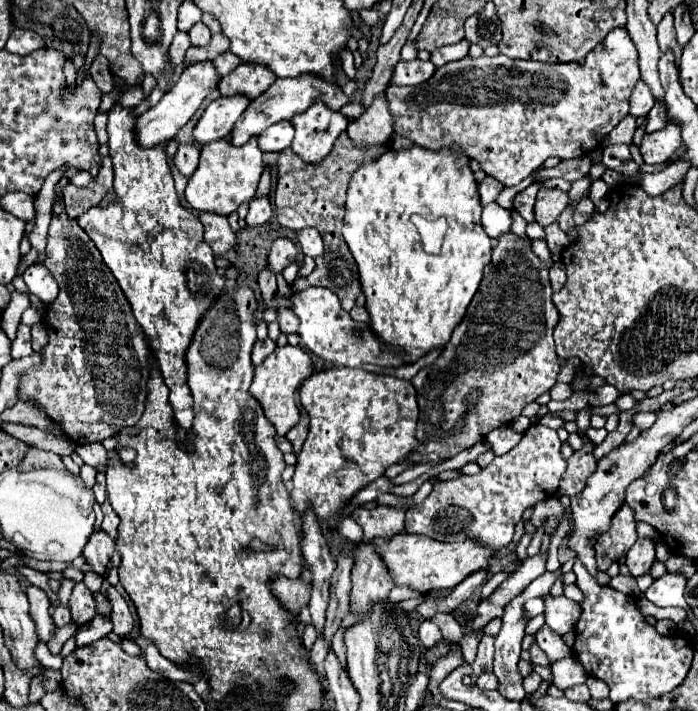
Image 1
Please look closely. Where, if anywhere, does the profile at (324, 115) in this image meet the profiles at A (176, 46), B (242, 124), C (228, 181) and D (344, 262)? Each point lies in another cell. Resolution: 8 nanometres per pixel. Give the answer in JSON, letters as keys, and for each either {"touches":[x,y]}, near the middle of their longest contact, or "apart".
{"A":"apart","B":{"touches":[312,103]},"C":"apart","D":{"touches":[321,159]}}

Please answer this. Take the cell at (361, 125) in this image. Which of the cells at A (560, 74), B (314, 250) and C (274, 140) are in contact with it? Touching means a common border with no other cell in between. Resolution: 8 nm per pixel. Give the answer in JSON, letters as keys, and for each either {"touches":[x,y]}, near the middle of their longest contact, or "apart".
{"A":{"touches":[391,111]},"B":"apart","C":"apart"}

